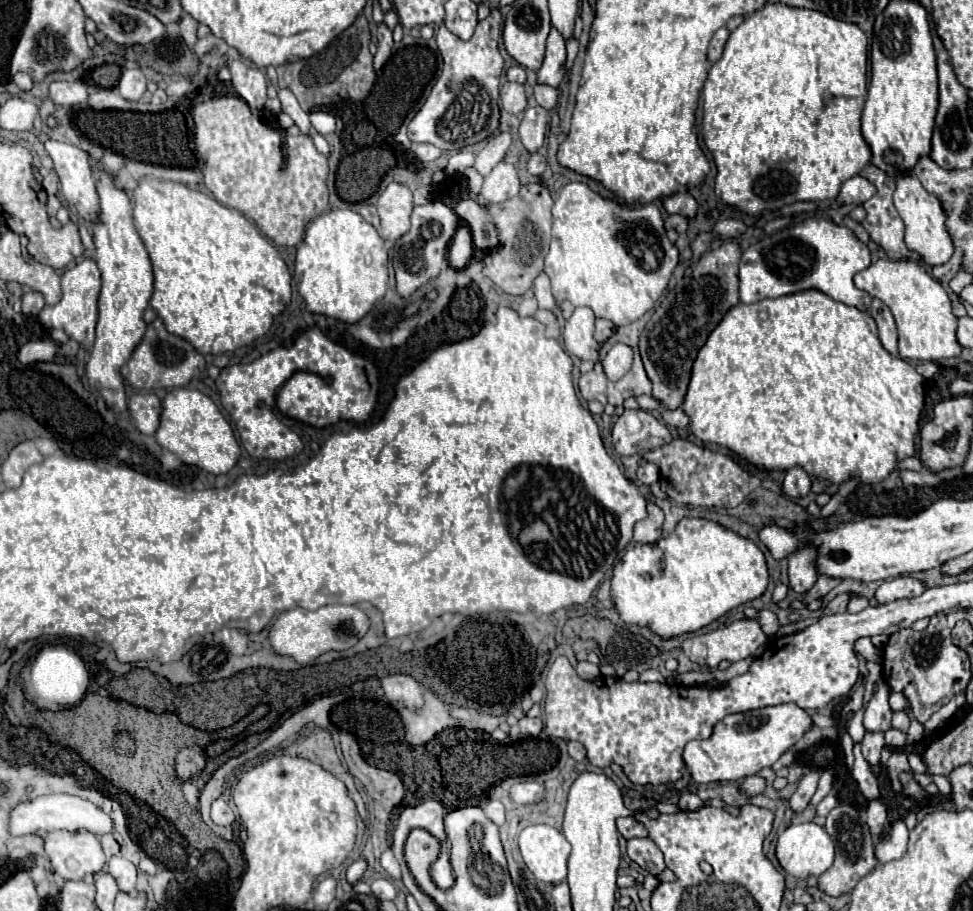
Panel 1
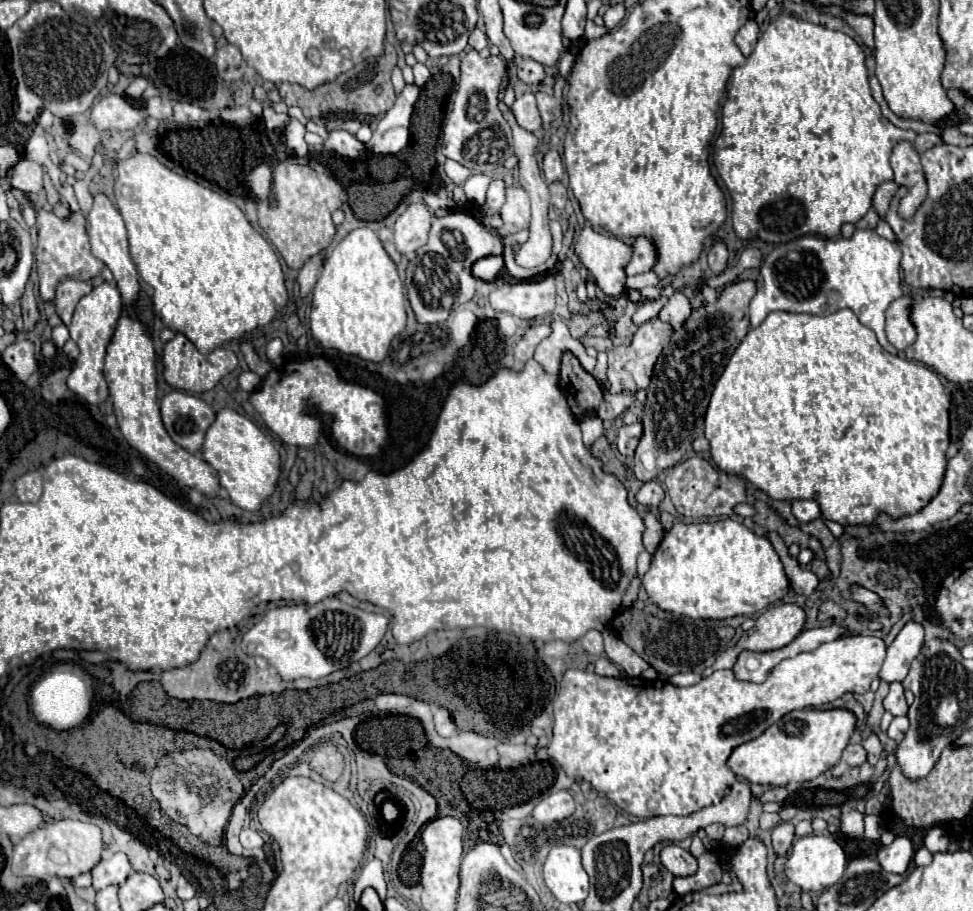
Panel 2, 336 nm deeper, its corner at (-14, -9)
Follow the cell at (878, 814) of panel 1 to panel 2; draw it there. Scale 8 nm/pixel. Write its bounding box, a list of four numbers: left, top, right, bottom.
[878,835,914,873]

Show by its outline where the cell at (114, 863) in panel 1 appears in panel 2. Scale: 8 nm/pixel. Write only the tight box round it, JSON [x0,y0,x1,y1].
[92,853,132,891]

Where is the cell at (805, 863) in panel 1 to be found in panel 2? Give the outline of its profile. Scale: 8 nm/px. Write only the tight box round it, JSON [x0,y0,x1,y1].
[786,835,846,893]

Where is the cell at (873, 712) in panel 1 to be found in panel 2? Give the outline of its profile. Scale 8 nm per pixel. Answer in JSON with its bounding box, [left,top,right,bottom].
[884,681,908,717]

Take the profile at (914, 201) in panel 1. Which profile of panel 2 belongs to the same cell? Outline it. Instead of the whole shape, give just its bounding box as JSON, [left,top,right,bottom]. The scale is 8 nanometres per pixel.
[890,141,928,221]

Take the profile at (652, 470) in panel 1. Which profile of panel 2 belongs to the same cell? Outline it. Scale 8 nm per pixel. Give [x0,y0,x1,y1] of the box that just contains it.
[636,481,664,507]

